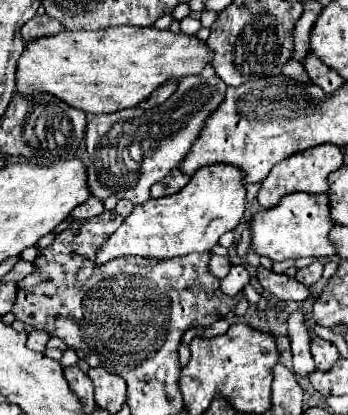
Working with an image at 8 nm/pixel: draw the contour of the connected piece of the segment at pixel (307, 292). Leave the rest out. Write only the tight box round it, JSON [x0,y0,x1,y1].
[258,268,314,302]

